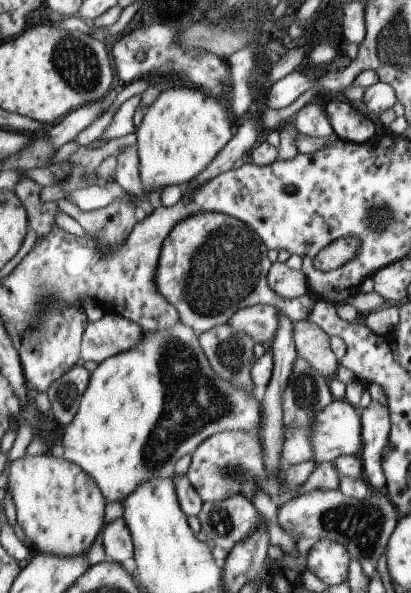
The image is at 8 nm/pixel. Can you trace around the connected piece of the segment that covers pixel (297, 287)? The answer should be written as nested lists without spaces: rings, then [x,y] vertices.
[[[279,260],[272,263],[267,283],[275,293],[286,299],[301,298],[309,292],[303,270],[291,269]]]

